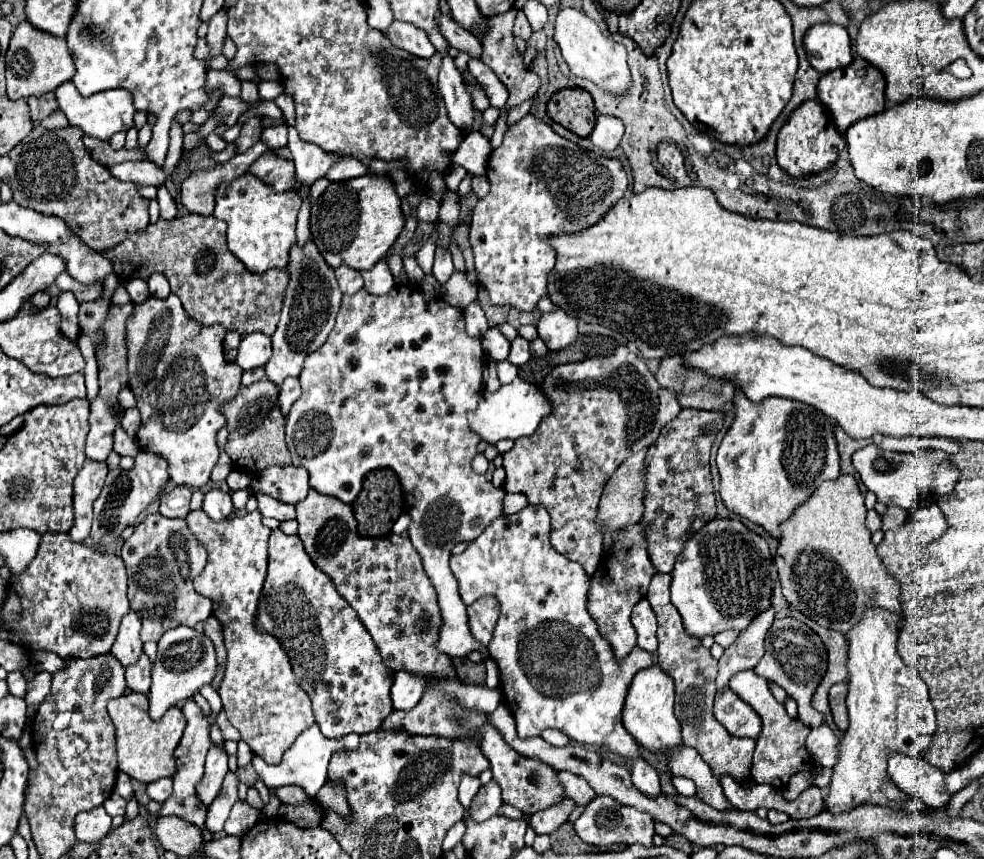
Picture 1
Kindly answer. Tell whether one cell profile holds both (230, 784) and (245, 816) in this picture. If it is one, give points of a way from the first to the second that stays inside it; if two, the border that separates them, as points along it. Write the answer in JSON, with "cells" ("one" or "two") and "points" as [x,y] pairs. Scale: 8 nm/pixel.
{"cells":"two","points":[[224,830],[225,823],[229,818],[231,809],[236,805],[236,802],[240,800]]}

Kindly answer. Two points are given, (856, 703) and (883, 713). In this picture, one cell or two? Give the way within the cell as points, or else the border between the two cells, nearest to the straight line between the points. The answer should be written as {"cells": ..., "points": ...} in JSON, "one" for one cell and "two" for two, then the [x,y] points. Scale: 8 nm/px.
{"cells":"one","points":[[871,706]]}

